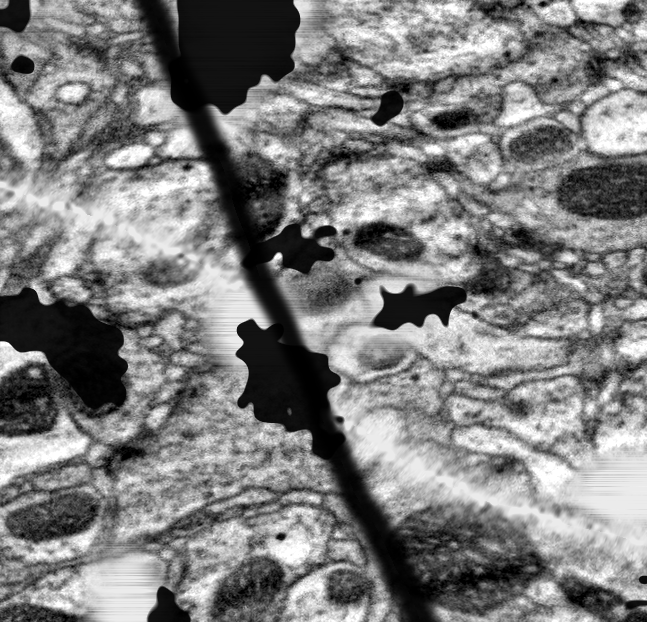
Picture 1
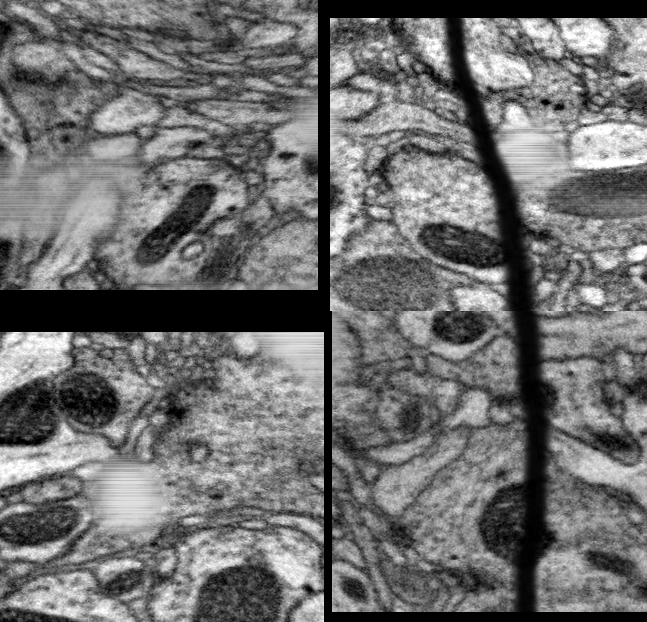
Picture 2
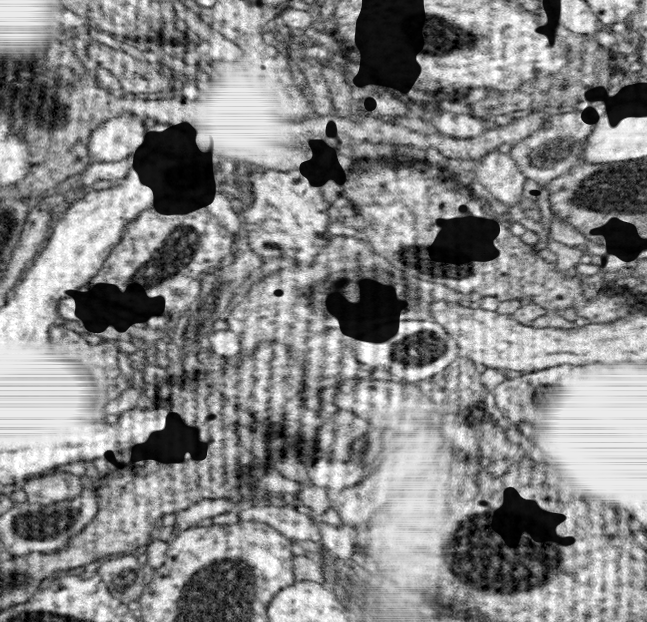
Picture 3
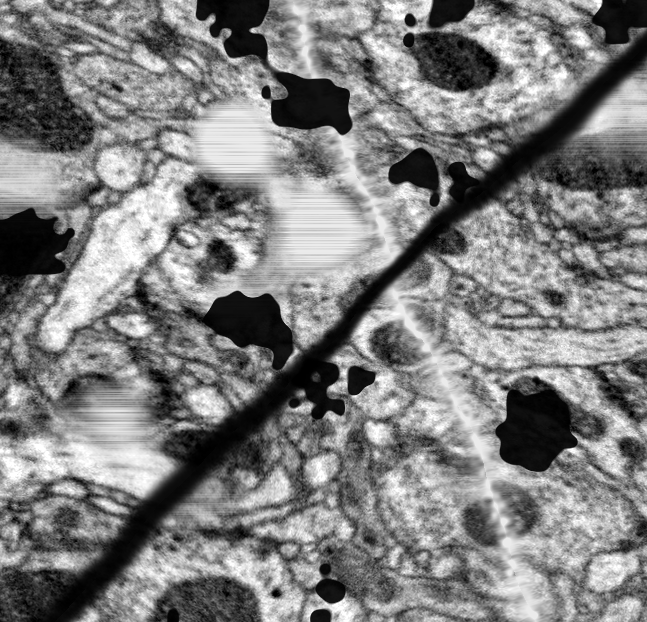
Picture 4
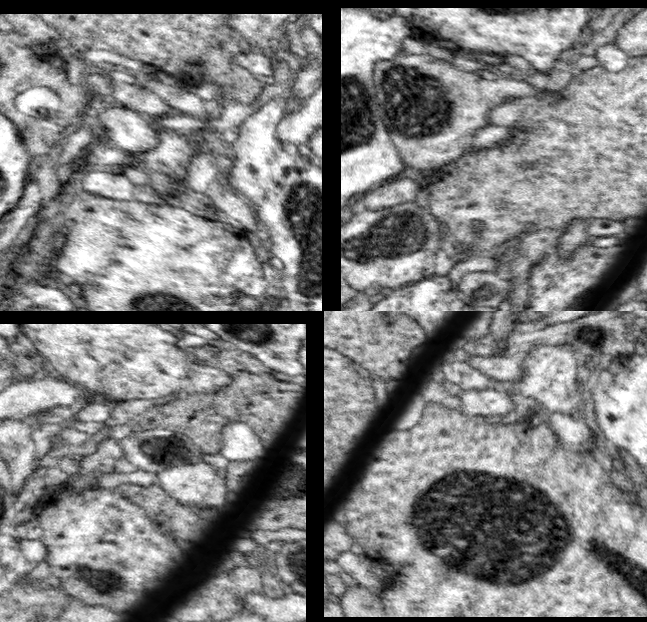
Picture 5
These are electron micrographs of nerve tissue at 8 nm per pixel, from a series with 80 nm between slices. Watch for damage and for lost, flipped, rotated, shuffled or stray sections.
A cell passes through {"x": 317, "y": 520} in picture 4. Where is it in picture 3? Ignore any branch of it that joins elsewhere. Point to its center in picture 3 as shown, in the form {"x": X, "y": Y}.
{"x": 295, "y": 525}

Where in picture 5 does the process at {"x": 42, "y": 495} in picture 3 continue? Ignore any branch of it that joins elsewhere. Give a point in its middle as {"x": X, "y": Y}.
{"x": 395, "y": 192}

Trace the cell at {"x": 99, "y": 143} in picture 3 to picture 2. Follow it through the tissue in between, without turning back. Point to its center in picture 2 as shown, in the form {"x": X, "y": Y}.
{"x": 136, "y": 108}

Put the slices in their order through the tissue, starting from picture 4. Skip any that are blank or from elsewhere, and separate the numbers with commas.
4, 3, 2, 1, 5

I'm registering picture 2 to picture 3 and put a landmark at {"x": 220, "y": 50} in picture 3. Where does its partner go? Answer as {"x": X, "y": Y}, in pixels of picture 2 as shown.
{"x": 265, "y": 34}

